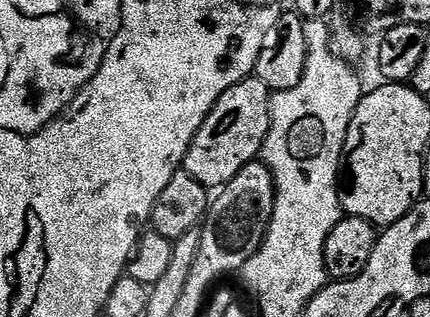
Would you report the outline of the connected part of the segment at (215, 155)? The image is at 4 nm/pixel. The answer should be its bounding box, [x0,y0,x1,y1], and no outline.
[184,77,273,189]

